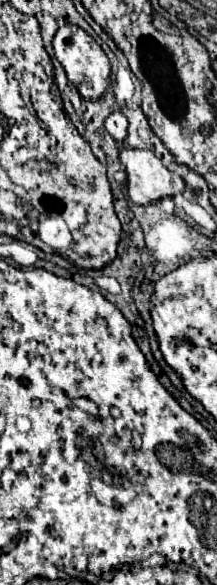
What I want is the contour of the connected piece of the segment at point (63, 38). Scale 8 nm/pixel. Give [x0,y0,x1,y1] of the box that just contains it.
[54,24,110,100]

